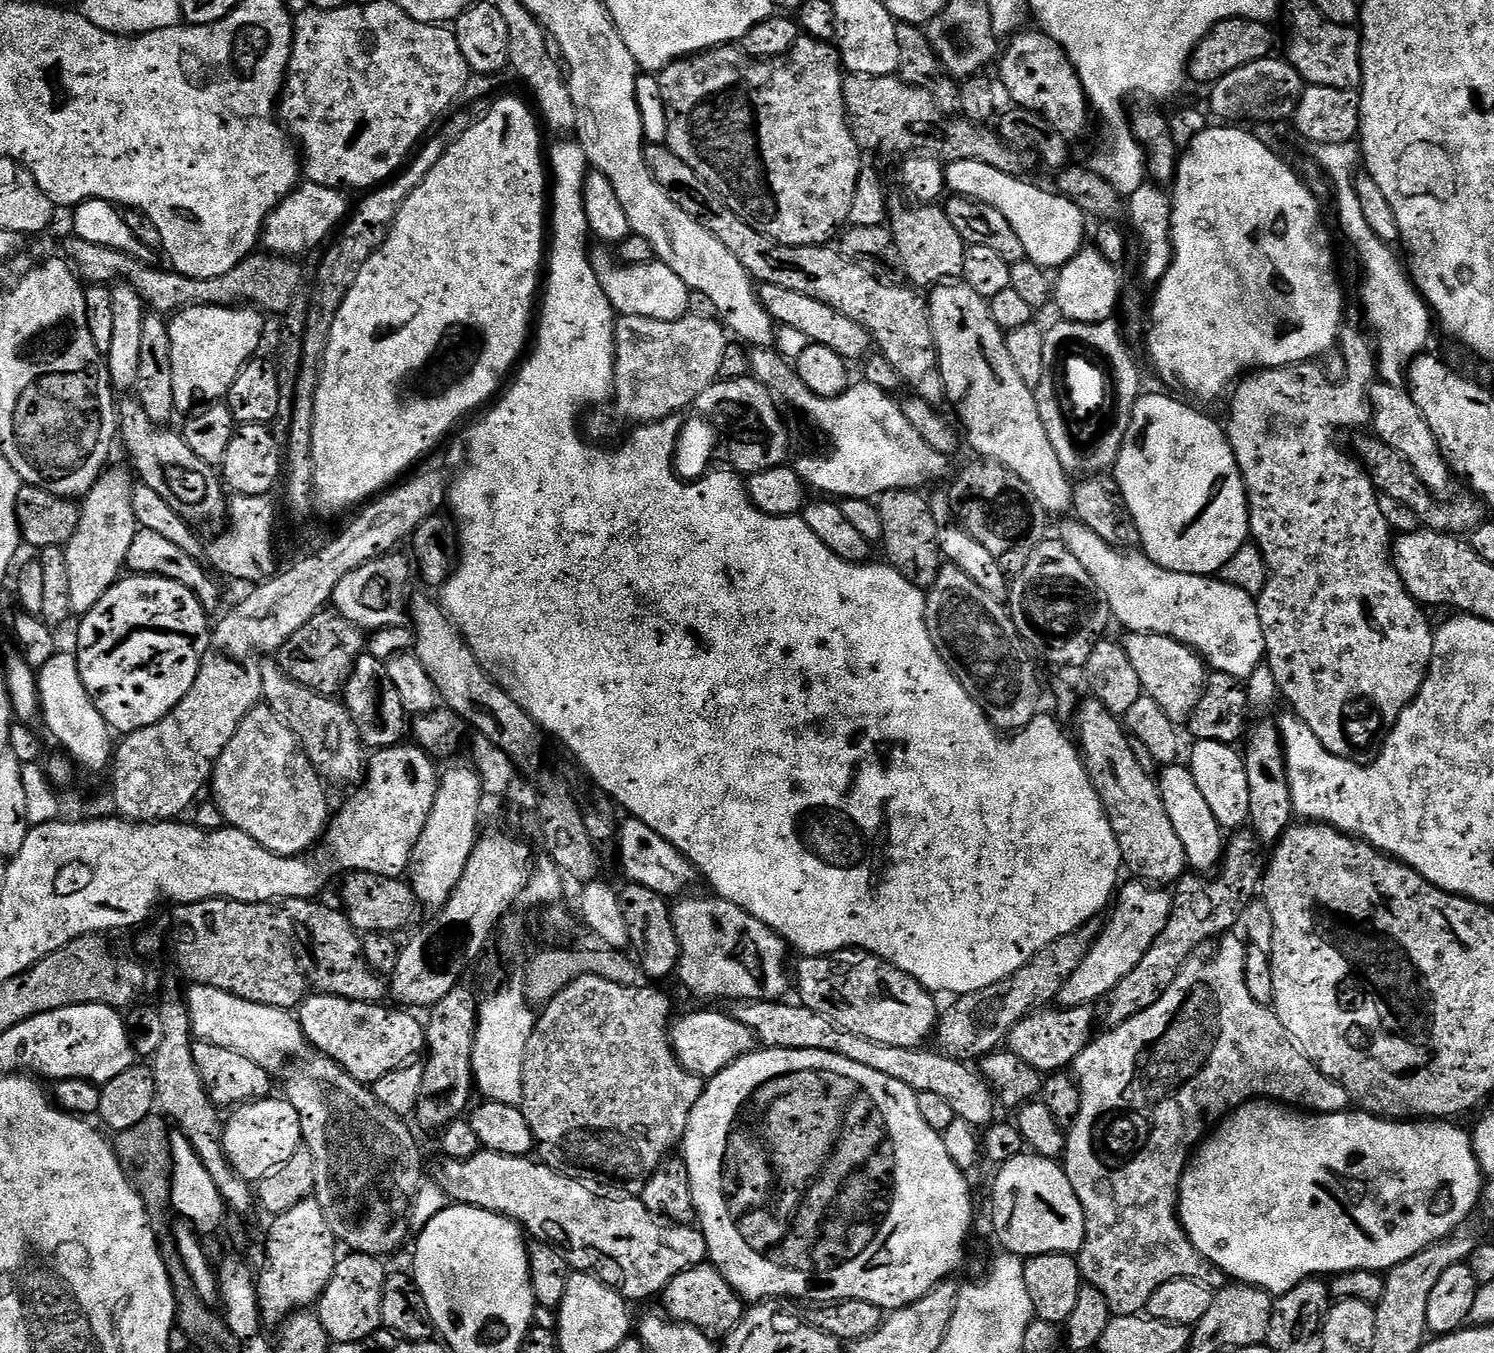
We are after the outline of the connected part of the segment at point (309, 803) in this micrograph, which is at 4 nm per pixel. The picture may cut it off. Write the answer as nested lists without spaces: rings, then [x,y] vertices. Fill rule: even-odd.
[[[266,706],[246,714],[216,759],[210,781],[211,799],[223,814],[225,825],[250,834],[254,842],[279,856],[307,853],[323,837],[330,823],[324,787],[318,769],[308,761],[286,722]]]

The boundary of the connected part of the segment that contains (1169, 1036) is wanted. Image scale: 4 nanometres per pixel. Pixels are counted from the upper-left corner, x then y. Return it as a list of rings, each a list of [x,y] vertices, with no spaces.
[[[1229,934],[1219,937],[1218,945],[1220,949],[1217,950],[1213,956],[1204,956],[1205,954],[1197,954],[1192,959],[1181,966],[1178,978],[1174,978],[1174,982],[1162,994],[1162,998],[1158,998],[1158,1002],[1154,1002],[1154,1006],[1150,1006],[1150,1010],[1142,1010],[1142,1014],[1138,1014],[1134,1018],[1130,1018],[1126,1022],[1122,1022],[1117,1028],[1105,1031],[1103,1034],[1097,1035],[1091,1044],[1086,1046],[1086,1050],[1082,1050],[1082,1054],[1078,1054],[1074,1065],[1074,1076],[1080,1086],[1080,1097],[1082,1098],[1082,1106],[1078,1110],[1078,1118],[1067,1129],[1066,1132],[1066,1171],[1070,1178],[1070,1186],[1074,1186],[1074,1194],[1078,1194],[1078,1202],[1082,1202],[1082,1210],[1084,1211],[1084,1244],[1081,1246],[1078,1253],[1078,1263],[1080,1265],[1080,1275],[1084,1284],[1094,1286],[1098,1290],[1102,1290],[1102,1294],[1106,1294],[1106,1302],[1110,1306],[1113,1316],[1135,1316],[1143,1313],[1147,1309],[1150,1302],[1150,1294],[1154,1294],[1154,1290],[1158,1290],[1158,1286],[1162,1286],[1166,1282],[1175,1280],[1178,1276],[1191,1276],[1194,1280],[1205,1280],[1206,1283],[1211,1284],[1213,1289],[1219,1290],[1225,1287],[1226,1277],[1223,1272],[1212,1267],[1212,1263],[1205,1258],[1204,1255],[1195,1248],[1190,1242],[1190,1238],[1186,1234],[1186,1230],[1180,1224],[1180,1179],[1184,1177],[1184,1169],[1188,1167],[1190,1157],[1193,1155],[1194,1149],[1209,1135],[1210,1130],[1215,1129],[1216,1125],[1224,1119],[1230,1112],[1235,1112],[1236,1109],[1248,1103],[1249,1100],[1259,1100],[1267,1098],[1273,1102],[1279,1102],[1285,1106],[1291,1106],[1297,1110],[1303,1110],[1309,1114],[1327,1114],[1330,1112],[1343,1112],[1349,1107],[1350,1097],[1348,1091],[1345,1090],[1341,1084],[1334,1082],[1326,1074],[1322,1074],[1322,1070],[1316,1065],[1316,1061],[1310,1058],[1310,1054],[1306,1054],[1306,1050],[1302,1050],[1302,1042],[1298,1042],[1298,1038],[1294,1038],[1294,1034],[1290,1034],[1290,1030],[1286,1030],[1286,1026],[1282,1026],[1280,1019],[1276,1017],[1275,1011],[1267,1004],[1259,1004],[1254,1002],[1254,998],[1250,998],[1250,990],[1246,990],[1246,970],[1244,963],[1246,962],[1246,954],[1248,948],[1245,941],[1236,934]]]

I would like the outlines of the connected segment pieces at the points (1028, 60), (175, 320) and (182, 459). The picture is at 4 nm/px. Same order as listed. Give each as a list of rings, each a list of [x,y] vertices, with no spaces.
[[[1020,30],[1007,41],[1008,49],[1003,49],[999,57],[1000,80],[1008,91],[1011,103],[1018,108],[1034,110],[1036,116],[1048,120],[1053,133],[1075,142],[1088,124],[1090,105],[1084,94],[1084,87],[1070,62],[1068,55],[1042,30],[1024,32]]]
[[[194,306],[182,308],[168,320],[170,334],[170,370],[174,373],[174,406],[177,413],[188,414],[206,405],[223,401],[228,395],[234,378],[257,355],[260,343],[264,340],[265,313],[251,306]]]
[[[135,398],[119,401],[118,436],[122,444],[124,440],[124,448],[132,459],[131,467],[139,483],[150,486],[150,490],[158,490],[158,495],[169,504],[170,510],[174,510],[184,520],[223,521],[226,516],[226,488],[217,469],[202,462],[202,458],[198,458],[198,454],[186,446],[183,435],[170,429],[154,423]]]

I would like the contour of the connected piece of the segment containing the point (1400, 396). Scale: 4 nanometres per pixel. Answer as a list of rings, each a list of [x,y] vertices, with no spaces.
[[[1377,382],[1372,385],[1368,403],[1372,406],[1371,423],[1376,424],[1375,435],[1412,463],[1412,469],[1433,496],[1447,497],[1451,493],[1448,491],[1452,488],[1452,480],[1454,481],[1452,465],[1441,452],[1440,444],[1434,438],[1434,430],[1430,430],[1426,418],[1422,418],[1422,410],[1418,410],[1418,402],[1414,402],[1411,391],[1404,386],[1399,388],[1400,386],[1396,382]]]

